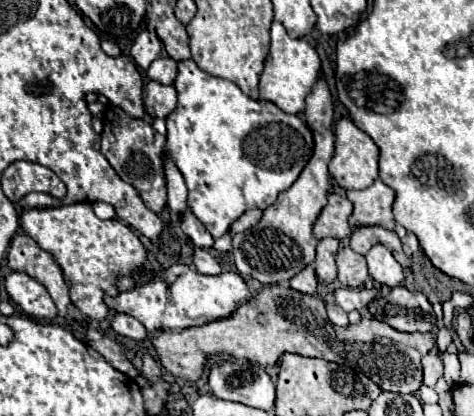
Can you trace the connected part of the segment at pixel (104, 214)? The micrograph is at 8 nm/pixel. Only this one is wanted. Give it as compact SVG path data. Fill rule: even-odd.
M91 203L91 207L99 219L113 219L115 217L115 209L109 203Z

